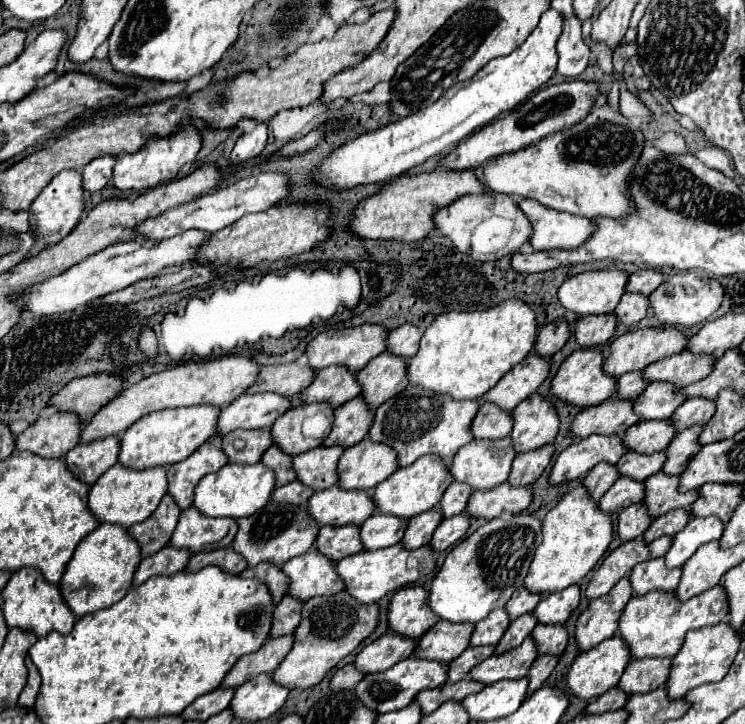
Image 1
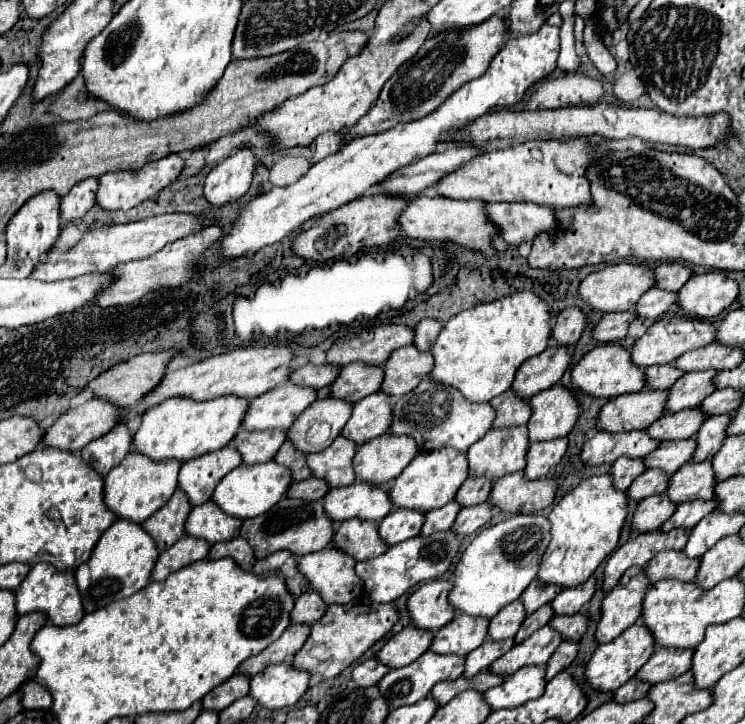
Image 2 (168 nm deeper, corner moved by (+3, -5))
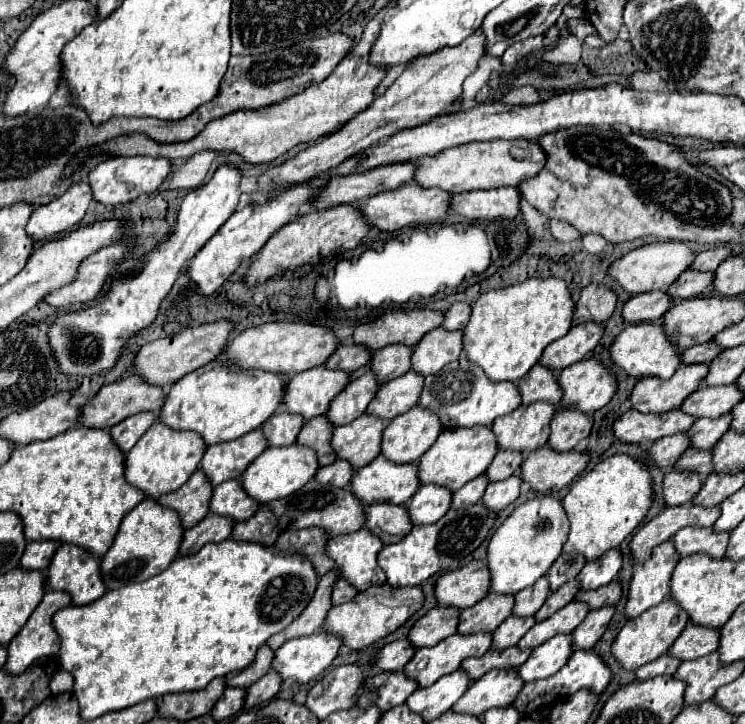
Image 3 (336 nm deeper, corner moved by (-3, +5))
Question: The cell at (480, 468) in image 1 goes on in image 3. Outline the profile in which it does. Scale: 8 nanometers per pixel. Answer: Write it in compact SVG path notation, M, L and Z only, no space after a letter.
M536 402L530 406L518 406L514 412L496 418L492 432L500 450L512 450L528 454L542 448L550 436L550 420L556 406L548 402Z

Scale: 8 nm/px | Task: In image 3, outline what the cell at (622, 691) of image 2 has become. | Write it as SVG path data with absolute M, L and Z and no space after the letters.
M664 654L664 656L656 658L654 662L644 664L642 668L638 668L636 670L636 680L650 680L650 678L656 678L656 676L662 676L662 674L672 676L678 666L680 666L680 660Z

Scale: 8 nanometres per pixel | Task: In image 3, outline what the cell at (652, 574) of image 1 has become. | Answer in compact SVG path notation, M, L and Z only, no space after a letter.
M686 526L674 534L674 548L680 558L692 554L706 554L714 560L724 556L724 548L728 544L728 532L712 532L712 528L694 528Z

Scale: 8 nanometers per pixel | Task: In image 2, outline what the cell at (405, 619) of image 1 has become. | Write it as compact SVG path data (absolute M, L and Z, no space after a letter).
M432 580L420 586L408 600L412 622L426 630L440 630L442 626L446 626L456 614L454 606L450 606L448 600L450 590L450 580Z

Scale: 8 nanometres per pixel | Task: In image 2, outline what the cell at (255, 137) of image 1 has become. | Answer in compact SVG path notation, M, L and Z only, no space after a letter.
M248 148L238 150L234 156L216 164L204 182L206 202L214 208L222 208L240 200L250 188L254 164L254 154Z

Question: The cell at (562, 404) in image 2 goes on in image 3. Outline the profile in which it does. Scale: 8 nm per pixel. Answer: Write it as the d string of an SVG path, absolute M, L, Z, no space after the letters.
M586 358L586 360L580 360L580 362L564 368L558 374L558 384L562 388L562 400L556 406L556 410L574 406L584 414L592 414L592 412L600 410L604 404L610 402L612 394L616 392L616 378L596 358Z

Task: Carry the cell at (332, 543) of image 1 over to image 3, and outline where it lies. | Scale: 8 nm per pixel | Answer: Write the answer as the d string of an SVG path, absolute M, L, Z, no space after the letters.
M370 504L364 508L364 516L366 516L364 528L378 536L382 544L400 542L412 530L412 524L408 524L406 506Z

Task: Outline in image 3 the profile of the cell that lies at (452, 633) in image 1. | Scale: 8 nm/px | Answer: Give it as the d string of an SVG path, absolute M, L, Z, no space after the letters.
M484 596L478 604L460 612L458 634L494 632L512 614L514 596Z

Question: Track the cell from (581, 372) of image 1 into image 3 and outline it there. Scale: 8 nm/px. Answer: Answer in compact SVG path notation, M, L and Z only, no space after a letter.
M630 324L626 326L610 346L610 360L614 366L622 368L628 376L644 378L644 376L658 376L670 378L674 370L680 366L680 350L666 344L666 336L660 324Z

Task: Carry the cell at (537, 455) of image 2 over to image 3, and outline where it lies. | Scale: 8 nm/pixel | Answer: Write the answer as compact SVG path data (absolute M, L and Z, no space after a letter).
M576 408L560 410L550 422L548 446L556 452L570 452L580 440L584 440L590 434L590 428L592 416L582 414Z

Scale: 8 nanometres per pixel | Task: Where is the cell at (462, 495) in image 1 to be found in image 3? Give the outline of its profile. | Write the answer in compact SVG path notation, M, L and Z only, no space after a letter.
M498 452L492 460L492 464L486 468L486 478L488 482L498 482L510 478L522 464L524 456L516 452Z

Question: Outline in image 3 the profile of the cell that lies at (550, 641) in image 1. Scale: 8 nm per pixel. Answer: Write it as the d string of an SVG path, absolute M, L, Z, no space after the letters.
M612 580L608 586L602 586L598 590L592 590L592 592L578 592L574 602L584 602L588 604L588 610L600 610L604 606L612 606L618 598L620 598L620 582L618 580Z

